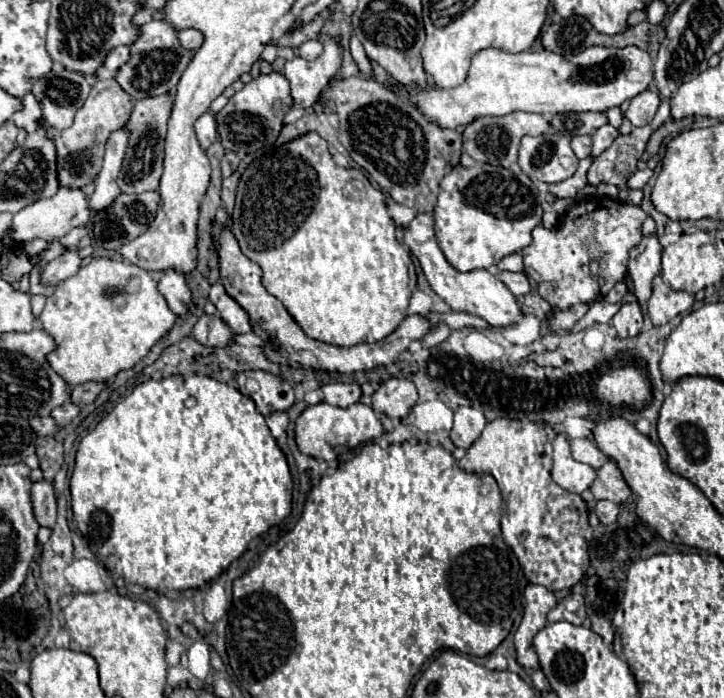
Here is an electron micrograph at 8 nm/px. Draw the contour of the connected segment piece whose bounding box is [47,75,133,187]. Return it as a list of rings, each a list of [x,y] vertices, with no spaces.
[[[113,75],[113,77],[97,81],[93,85],[89,99],[77,111],[75,121],[69,129],[57,131],[53,127],[47,127],[49,137],[55,139],[57,153],[59,153],[57,171],[59,171],[61,185],[85,187],[87,183],[91,183],[97,177],[101,163],[103,163],[103,155],[105,155],[105,141],[109,139],[109,133],[125,127],[125,123],[129,121],[131,109],[133,109],[133,99],[129,97],[129,93],[125,93],[121,89],[121,85],[117,85],[117,77]]]

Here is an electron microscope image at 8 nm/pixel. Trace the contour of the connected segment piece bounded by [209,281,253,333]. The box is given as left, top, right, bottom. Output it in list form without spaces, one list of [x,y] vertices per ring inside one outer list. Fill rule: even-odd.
[[[221,281],[211,285],[209,301],[217,307],[221,319],[233,329],[233,333],[253,331],[253,327],[249,325],[249,315],[245,313],[245,309],[241,309],[241,305],[237,305],[237,301],[233,301],[233,297],[229,297],[229,293],[225,293],[225,285],[221,285]]]

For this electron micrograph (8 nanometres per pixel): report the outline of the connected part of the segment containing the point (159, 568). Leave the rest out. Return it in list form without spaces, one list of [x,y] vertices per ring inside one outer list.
[[[173,375],[161,381],[149,379],[137,385],[131,395],[119,401],[115,409],[81,439],[75,455],[75,469],[70,477],[73,515],[91,551],[99,557],[99,561],[109,569],[113,577],[123,577],[127,583],[137,583],[157,593],[163,593],[163,589],[185,591],[191,587],[203,587],[207,581],[219,577],[235,559],[243,555],[251,539],[263,535],[273,525],[279,525],[291,513],[291,493],[293,477],[287,459],[279,449],[277,441],[273,439],[263,415],[253,405],[253,399],[245,397],[243,393],[239,393],[239,389],[227,383],[221,383],[205,375]]]

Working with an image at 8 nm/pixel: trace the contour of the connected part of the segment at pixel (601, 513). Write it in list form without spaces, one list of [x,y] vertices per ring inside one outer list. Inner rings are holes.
[[[597,501],[597,505],[595,505],[595,513],[597,513],[597,517],[599,517],[601,523],[609,525],[609,523],[613,523],[613,521],[617,519],[617,515],[619,515],[619,507],[617,507],[615,503],[611,503],[611,501]]]

